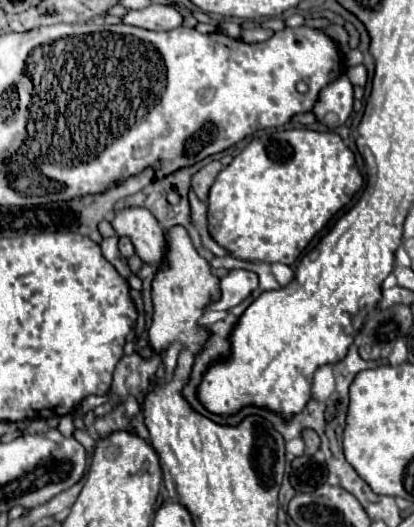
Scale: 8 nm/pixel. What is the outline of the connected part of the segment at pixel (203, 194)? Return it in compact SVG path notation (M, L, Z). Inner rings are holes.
M213 160L213 162L209 162L207 166L203 166L199 172L193 174L193 178L191 178L191 188L195 190L195 194L199 196L199 200L203 200L203 202L207 200L209 188L211 188L215 176L219 174L219 170L221 170L221 162Z

